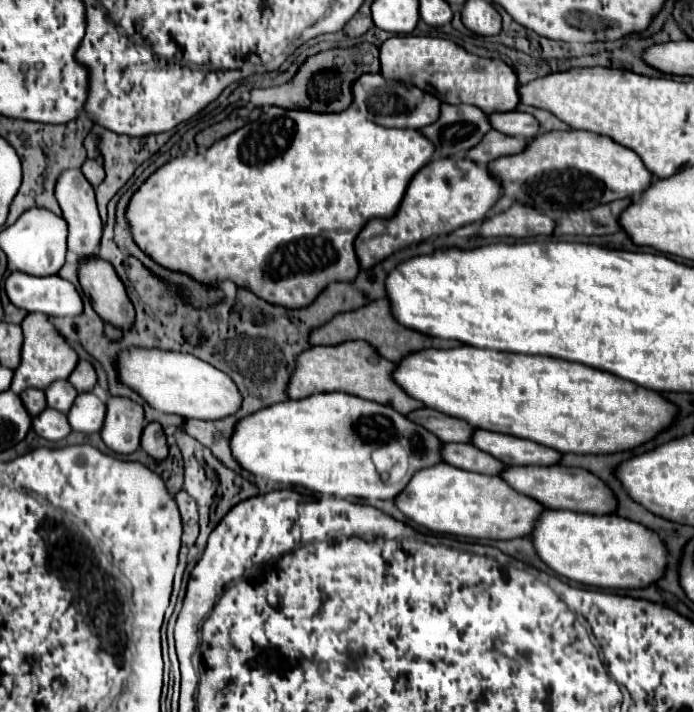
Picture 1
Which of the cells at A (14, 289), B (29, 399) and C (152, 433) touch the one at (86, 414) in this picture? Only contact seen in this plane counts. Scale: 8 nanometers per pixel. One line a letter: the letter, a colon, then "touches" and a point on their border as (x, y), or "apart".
A: apart
B: apart
C: apart

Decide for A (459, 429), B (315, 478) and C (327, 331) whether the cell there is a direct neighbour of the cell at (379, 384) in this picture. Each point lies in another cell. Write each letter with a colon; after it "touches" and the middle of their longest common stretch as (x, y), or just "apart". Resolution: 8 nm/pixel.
A: touches (414, 410)
B: touches (356, 396)
C: touches (357, 339)

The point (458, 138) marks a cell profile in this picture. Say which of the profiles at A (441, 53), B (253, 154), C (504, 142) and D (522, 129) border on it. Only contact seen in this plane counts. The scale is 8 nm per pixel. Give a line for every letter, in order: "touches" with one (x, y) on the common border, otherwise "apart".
A: touches (468, 104)
B: touches (430, 140)
C: touches (479, 142)
D: touches (489, 122)

